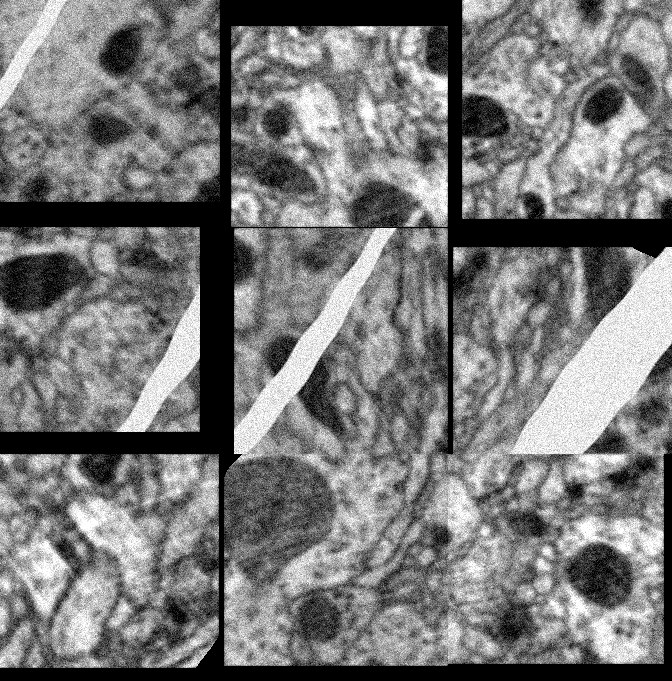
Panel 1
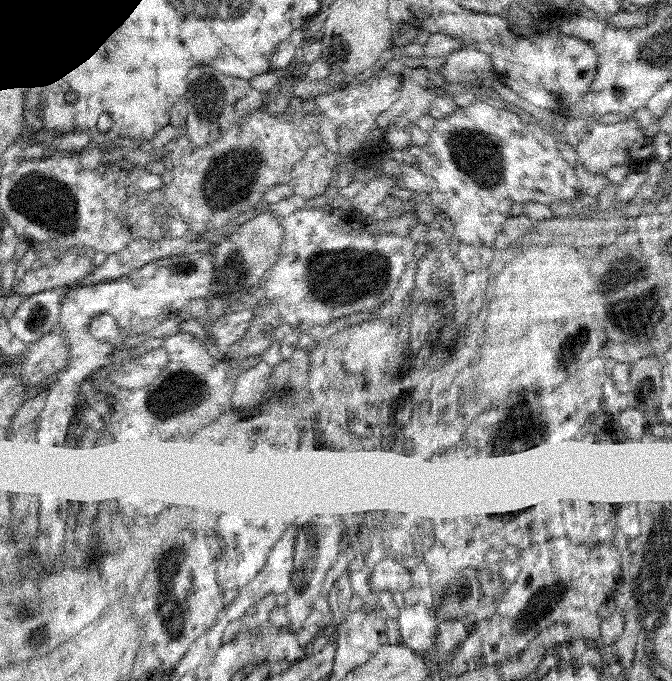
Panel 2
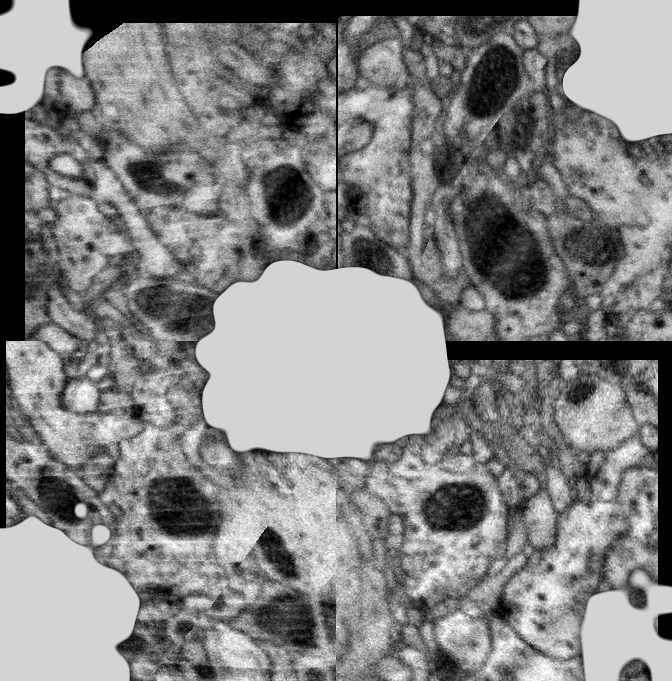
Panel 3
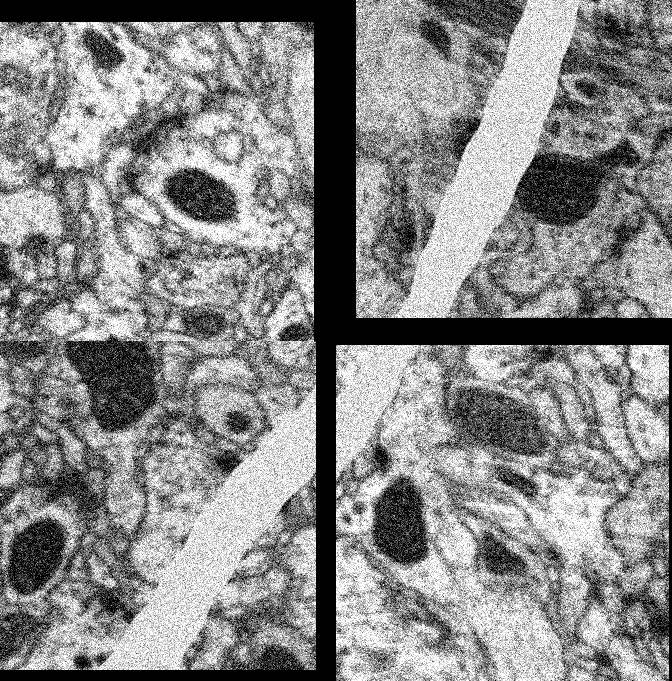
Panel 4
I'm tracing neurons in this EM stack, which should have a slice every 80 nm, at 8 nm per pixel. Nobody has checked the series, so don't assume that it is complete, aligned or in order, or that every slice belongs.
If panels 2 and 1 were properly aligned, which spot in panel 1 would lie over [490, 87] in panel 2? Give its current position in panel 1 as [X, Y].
[569, 504]

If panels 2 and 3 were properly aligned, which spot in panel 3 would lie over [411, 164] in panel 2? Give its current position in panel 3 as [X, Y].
[454, 441]

